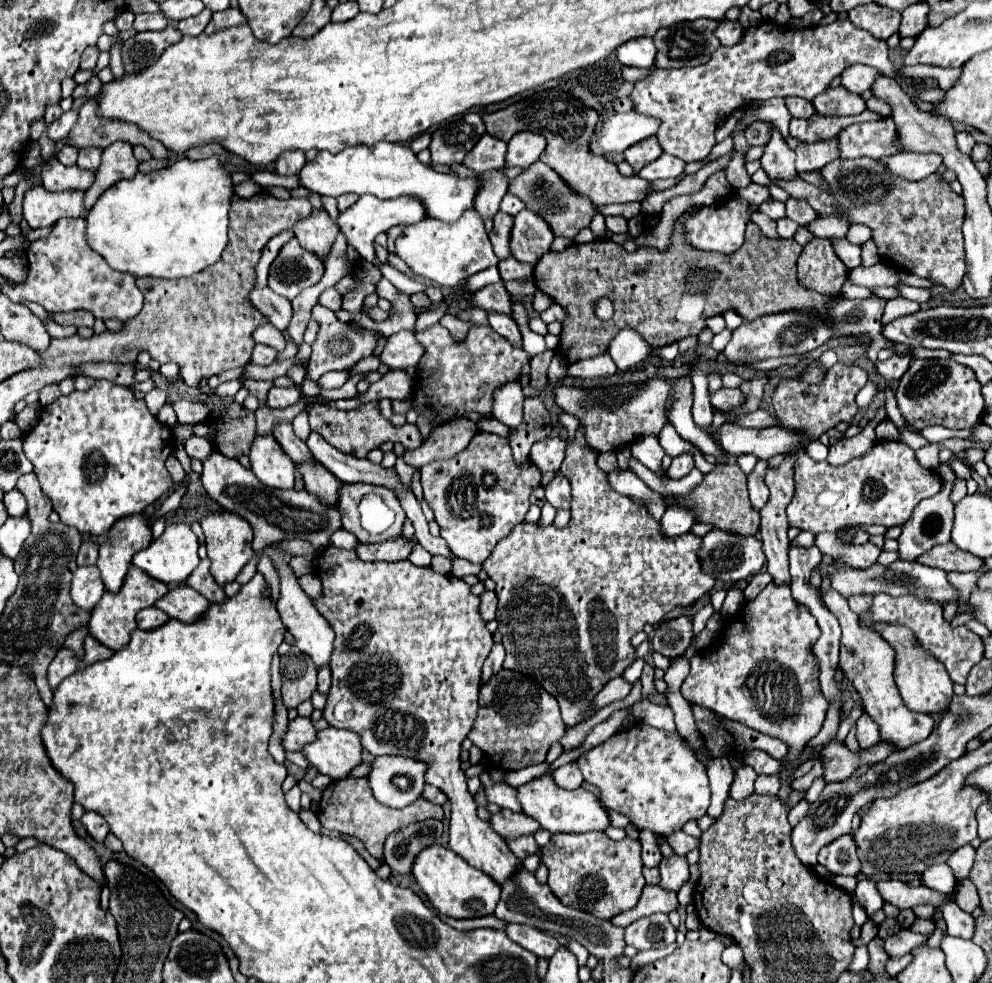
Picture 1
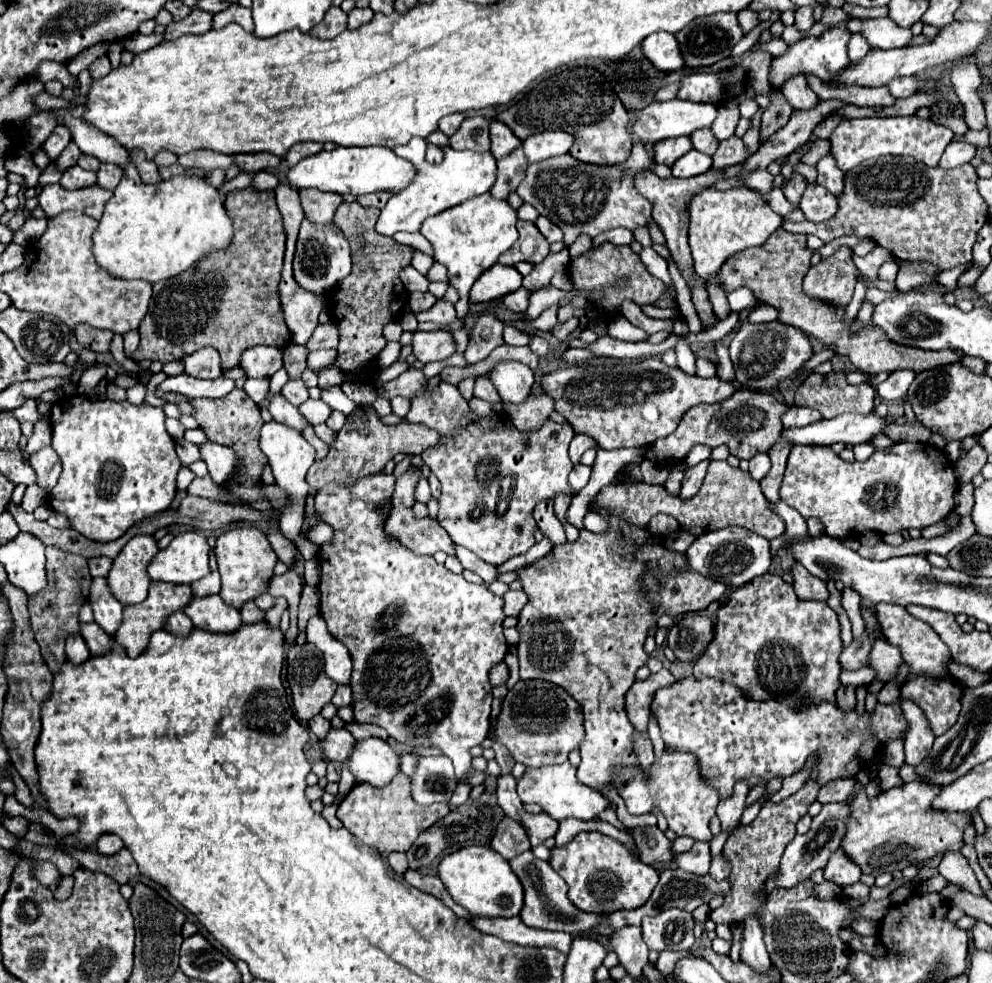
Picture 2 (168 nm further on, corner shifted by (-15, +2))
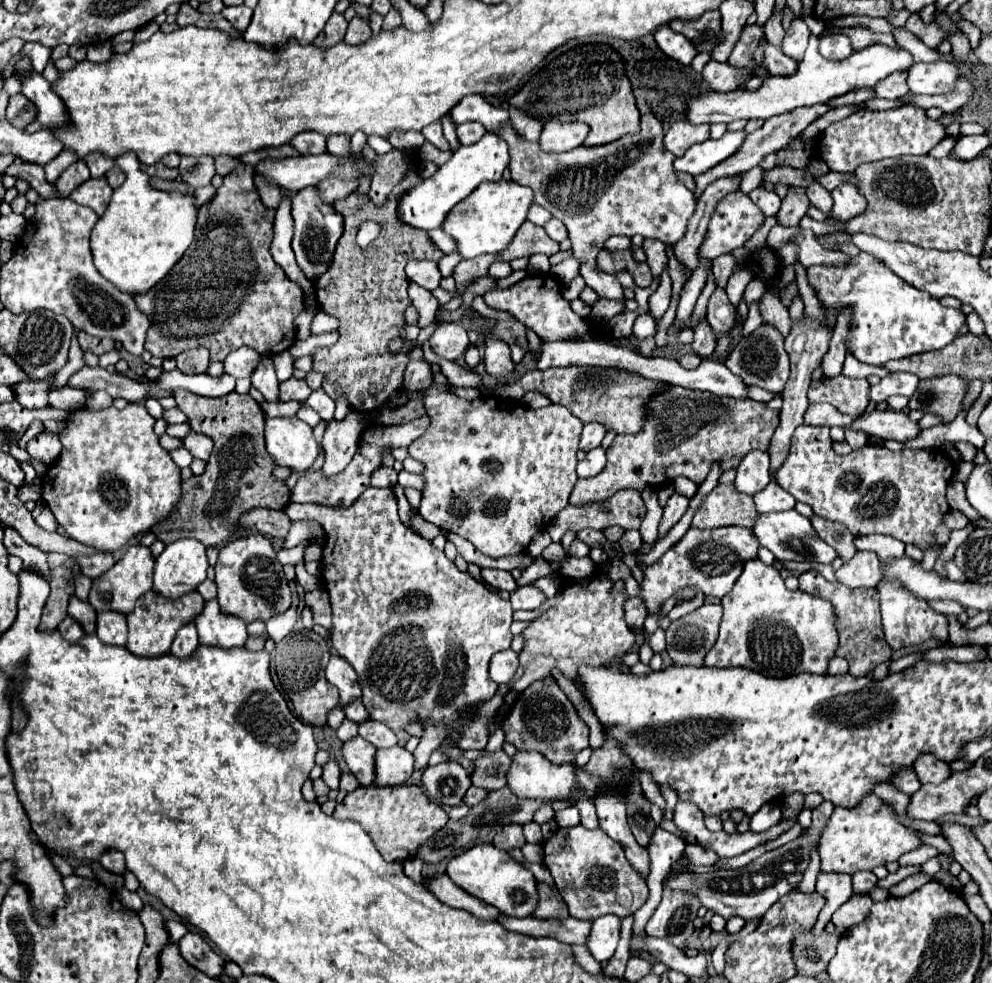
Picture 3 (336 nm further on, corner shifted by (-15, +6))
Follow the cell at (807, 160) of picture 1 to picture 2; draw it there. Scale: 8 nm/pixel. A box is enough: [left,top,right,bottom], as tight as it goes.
[816,156,844,196]

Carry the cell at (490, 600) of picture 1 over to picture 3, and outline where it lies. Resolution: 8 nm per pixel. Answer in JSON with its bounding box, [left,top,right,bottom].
[510,586,546,610]

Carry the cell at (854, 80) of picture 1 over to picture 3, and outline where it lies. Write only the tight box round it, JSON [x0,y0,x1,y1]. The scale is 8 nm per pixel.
[908,62,958,94]

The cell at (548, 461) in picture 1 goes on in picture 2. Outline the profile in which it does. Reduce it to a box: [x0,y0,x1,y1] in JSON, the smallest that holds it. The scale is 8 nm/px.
[570,434,596,464]

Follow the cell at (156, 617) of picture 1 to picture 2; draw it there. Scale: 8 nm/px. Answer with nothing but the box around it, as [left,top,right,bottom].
[166,610,194,638]

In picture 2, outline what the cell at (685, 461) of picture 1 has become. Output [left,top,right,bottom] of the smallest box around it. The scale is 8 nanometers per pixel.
[678,460,708,500]

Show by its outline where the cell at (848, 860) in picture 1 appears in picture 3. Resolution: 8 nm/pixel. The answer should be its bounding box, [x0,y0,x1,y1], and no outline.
[816,872,852,922]

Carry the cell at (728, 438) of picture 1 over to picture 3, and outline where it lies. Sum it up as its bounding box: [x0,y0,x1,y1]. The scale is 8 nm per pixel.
[844,410,920,440]

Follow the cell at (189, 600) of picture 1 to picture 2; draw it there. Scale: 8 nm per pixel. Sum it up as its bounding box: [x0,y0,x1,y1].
[184,596,242,634]

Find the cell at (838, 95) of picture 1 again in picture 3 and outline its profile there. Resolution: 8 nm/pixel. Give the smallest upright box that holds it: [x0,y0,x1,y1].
[874,74,908,100]

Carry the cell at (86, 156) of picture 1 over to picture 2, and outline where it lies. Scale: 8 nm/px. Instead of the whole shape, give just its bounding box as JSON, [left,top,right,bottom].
[98,164,122,190]

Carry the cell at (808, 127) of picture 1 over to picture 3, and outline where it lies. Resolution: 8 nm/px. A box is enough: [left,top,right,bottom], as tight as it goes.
[906,78,974,112]

